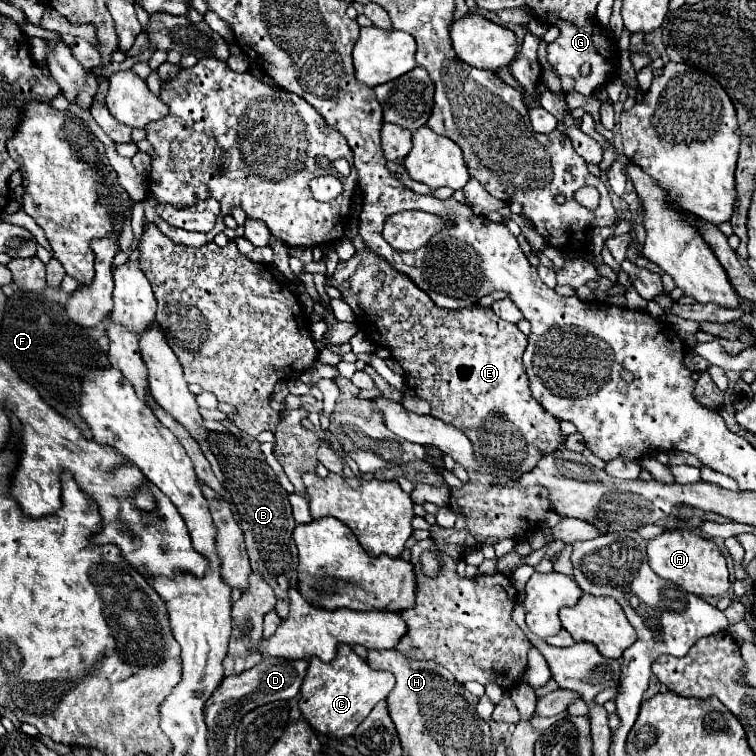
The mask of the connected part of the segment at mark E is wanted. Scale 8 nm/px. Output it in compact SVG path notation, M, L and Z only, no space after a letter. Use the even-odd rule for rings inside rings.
M365 247L363 251L355 251L355 255L347 261L339 261L331 285L341 291L343 301L355 313L355 319L363 333L367 327L367 339L387 347L391 351L391 357L405 369L407 387L411 387L421 399L427 399L431 403L431 415L455 425L473 443L479 461L479 471L469 473L469 483L465 483L461 489L451 491L449 509L455 511L457 523L453 529L443 529L439 525L431 527L439 549L443 553L449 553L455 561L459 561L465 549L469 547L477 547L483 543L495 545L503 537L515 537L525 533L527 521L523 521L517 515L543 515L549 509L549 495L541 487L525 489L497 485L491 481L517 479L521 473L525 473L525 469L533 469L545 453L559 449L565 441L565 437L559 431L559 421L545 413L545 409L541 409L541 405L533 399L529 391L529 379L521 361L521 355L527 347L527 337L517 329L517 325L501 321L487 307L469 305L457 311L437 309L437 305L433 305L425 291L421 291L407 275L397 273L389 263L383 261L383 257L373 253L369 247ZM343 281L349 281L351 287L343 289Z

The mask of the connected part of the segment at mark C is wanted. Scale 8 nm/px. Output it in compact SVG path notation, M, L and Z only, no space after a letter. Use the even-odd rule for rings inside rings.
M339 645L333 661L323 663L317 657L309 659L309 667L301 685L299 709L305 721L323 735L333 735L343 739L353 735L357 725L371 713L371 709L387 699L389 691L395 685L395 677L391 671L377 671L367 665L349 645Z

